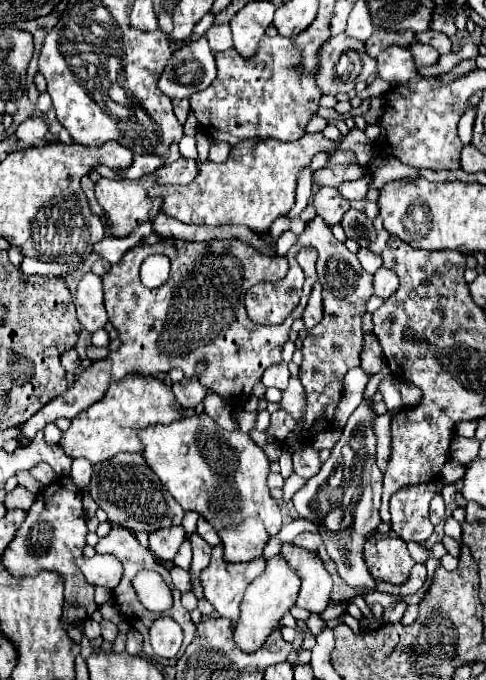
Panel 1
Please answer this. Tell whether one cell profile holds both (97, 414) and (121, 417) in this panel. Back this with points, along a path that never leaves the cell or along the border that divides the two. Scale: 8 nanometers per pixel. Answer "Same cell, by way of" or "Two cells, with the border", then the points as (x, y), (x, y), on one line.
Same cell, by way of (109, 407)

